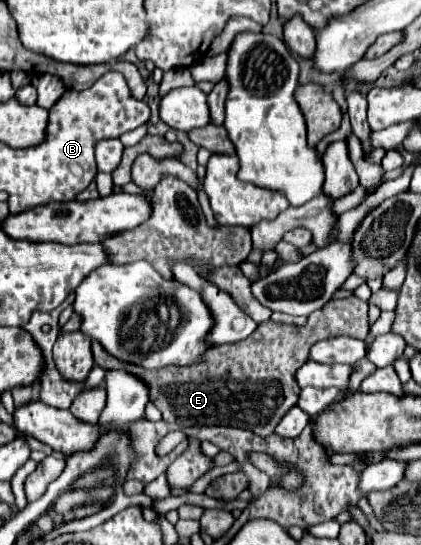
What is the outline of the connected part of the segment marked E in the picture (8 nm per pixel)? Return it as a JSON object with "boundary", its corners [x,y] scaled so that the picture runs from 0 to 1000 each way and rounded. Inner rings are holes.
{"boundary":[[[838,545],[838,571],[829,571],[819,585],[834,589],[834,574],[843,574],[843,600],[819,600],[819,593],[810,593],[810,585],[796,578],[734,578],[729,589],[729,582],[648,574],[644,589],[620,593],[582,626],[563,626],[553,633],[515,633],[492,644],[482,666],[463,666],[439,677],[397,673],[349,681],[335,670],[311,670],[268,659],[230,626],[221,626],[221,655],[226,670],[235,670],[249,681],[292,677],[311,688],[325,688],[354,710],[354,736],[387,758],[387,769],[397,776],[420,776],[430,783],[553,780],[634,802],[648,794],[672,761],[705,739],[715,714],[696,688],[729,662],[729,648],[743,629],[800,615],[829,615],[867,626],[872,615],[895,618],[905,611],[929,607],[929,596],[938,589],[933,571],[910,571],[876,607],[872,552],[857,552],[848,545]],[[672,593],[724,600],[686,600]]]}

